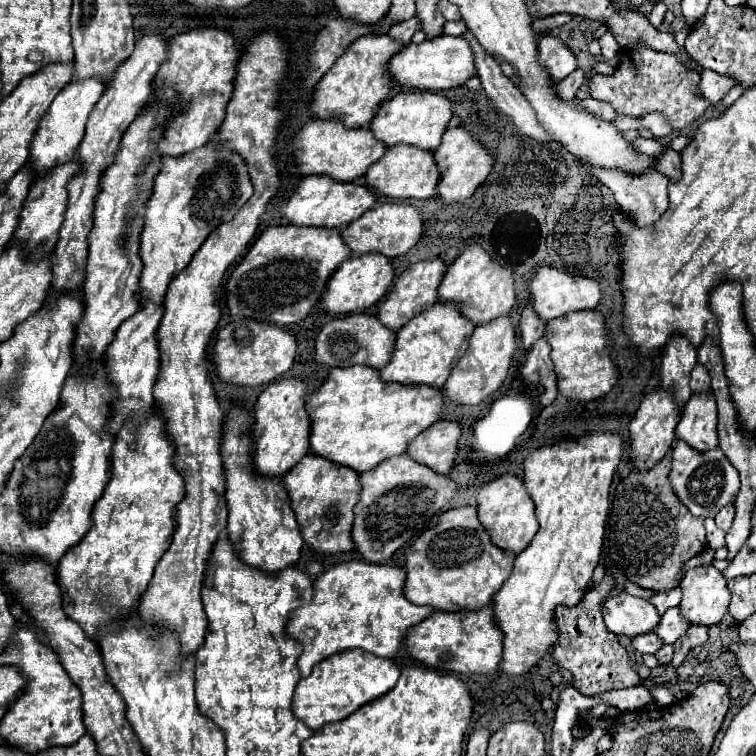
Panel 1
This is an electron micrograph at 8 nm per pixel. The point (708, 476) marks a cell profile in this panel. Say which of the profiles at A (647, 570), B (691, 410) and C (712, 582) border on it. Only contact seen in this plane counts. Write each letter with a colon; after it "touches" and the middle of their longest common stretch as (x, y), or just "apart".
A: touches (676, 493)
B: touches (696, 448)
C: apart

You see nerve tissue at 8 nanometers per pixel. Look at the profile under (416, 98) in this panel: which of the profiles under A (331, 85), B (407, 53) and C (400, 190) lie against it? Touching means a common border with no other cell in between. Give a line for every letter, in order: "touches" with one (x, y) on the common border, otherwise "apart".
A: touches (375, 111)
B: touches (429, 90)
C: touches (410, 144)

